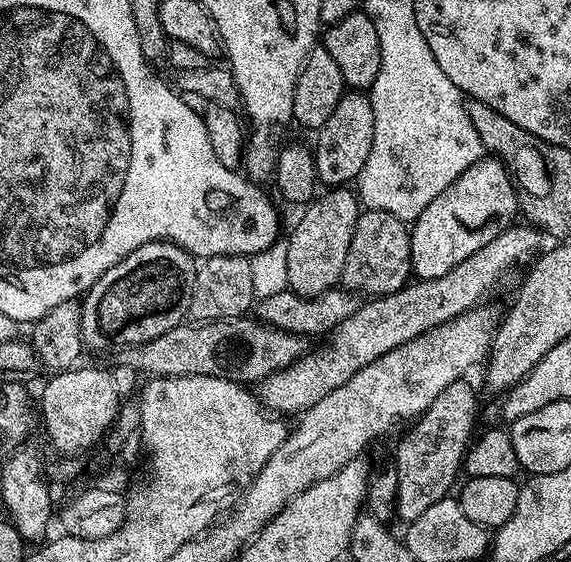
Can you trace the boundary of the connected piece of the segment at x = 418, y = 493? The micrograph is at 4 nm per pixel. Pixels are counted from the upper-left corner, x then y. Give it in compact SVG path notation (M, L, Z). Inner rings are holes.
M460 379L449 383L449 387L445 387L437 399L433 399L431 406L419 414L412 424L416 425L395 445L395 511L398 520L403 520L403 523L418 519L426 509L433 507L433 503L445 499L456 488L455 476L460 476L463 459L476 432L475 412L479 409L475 389L469 382Z

